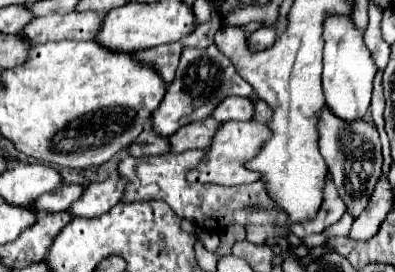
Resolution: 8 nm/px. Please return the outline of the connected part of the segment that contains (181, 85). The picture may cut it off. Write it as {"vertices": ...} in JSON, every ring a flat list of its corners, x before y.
{"vertices":[[211,44,209,48,203,48,203,50,185,48,181,62,179,62,179,70,175,74,175,80,167,88,163,104,159,104,159,108,153,114,153,130,161,136,171,136,181,126,187,126,195,120,209,118,211,112,215,110,215,106,221,104,225,98,251,96,251,94,253,94,251,84,247,84,237,74,231,60,227,60,227,56,223,56,223,52,219,52,219,48,215,44]]}

